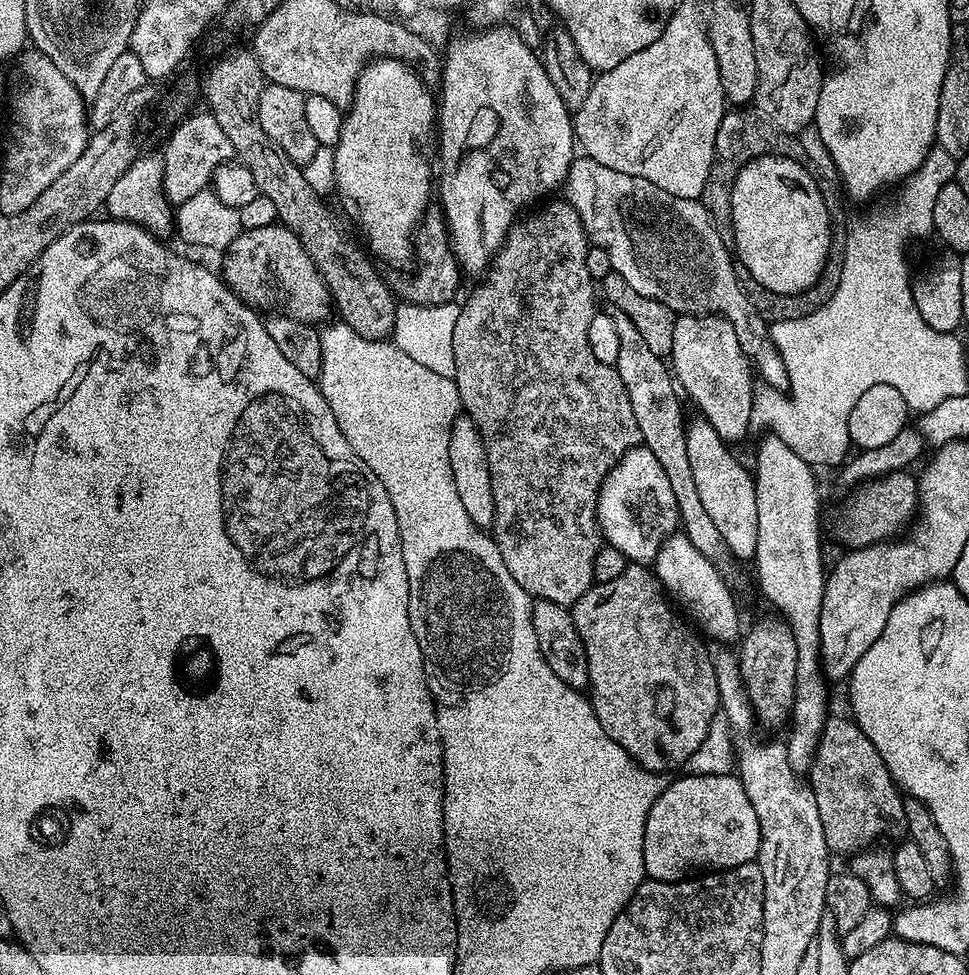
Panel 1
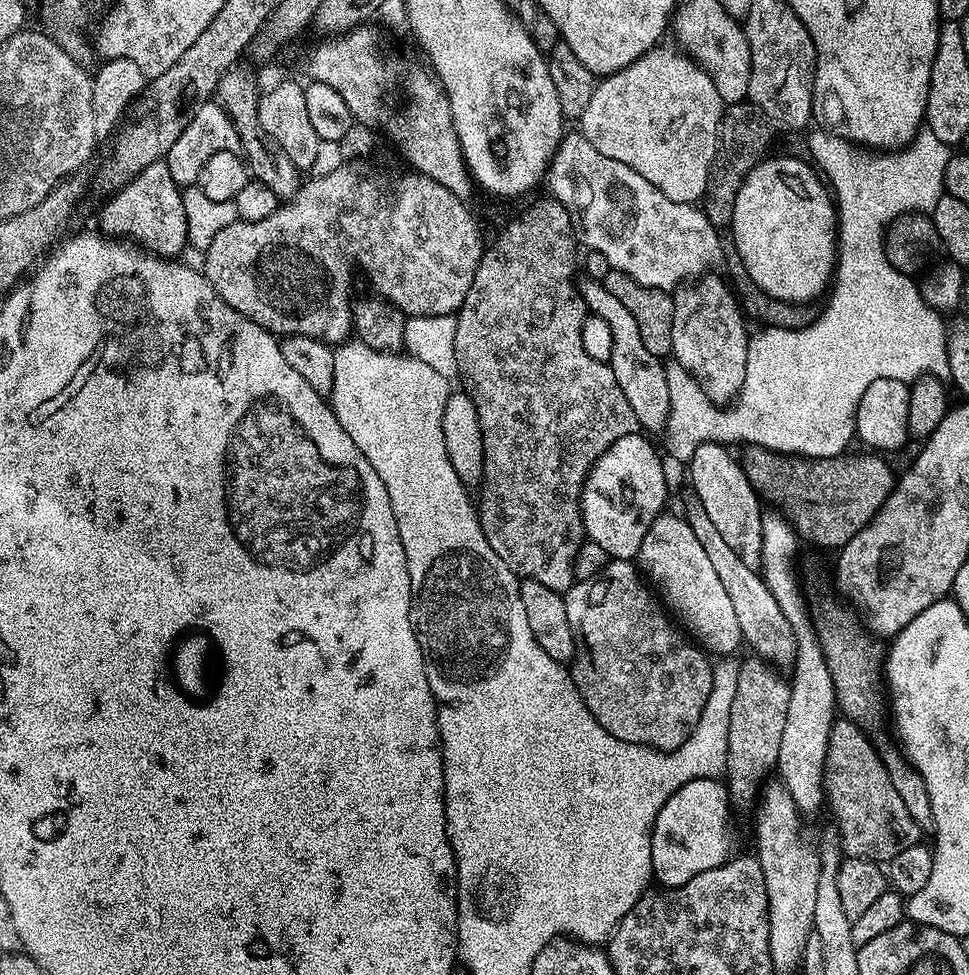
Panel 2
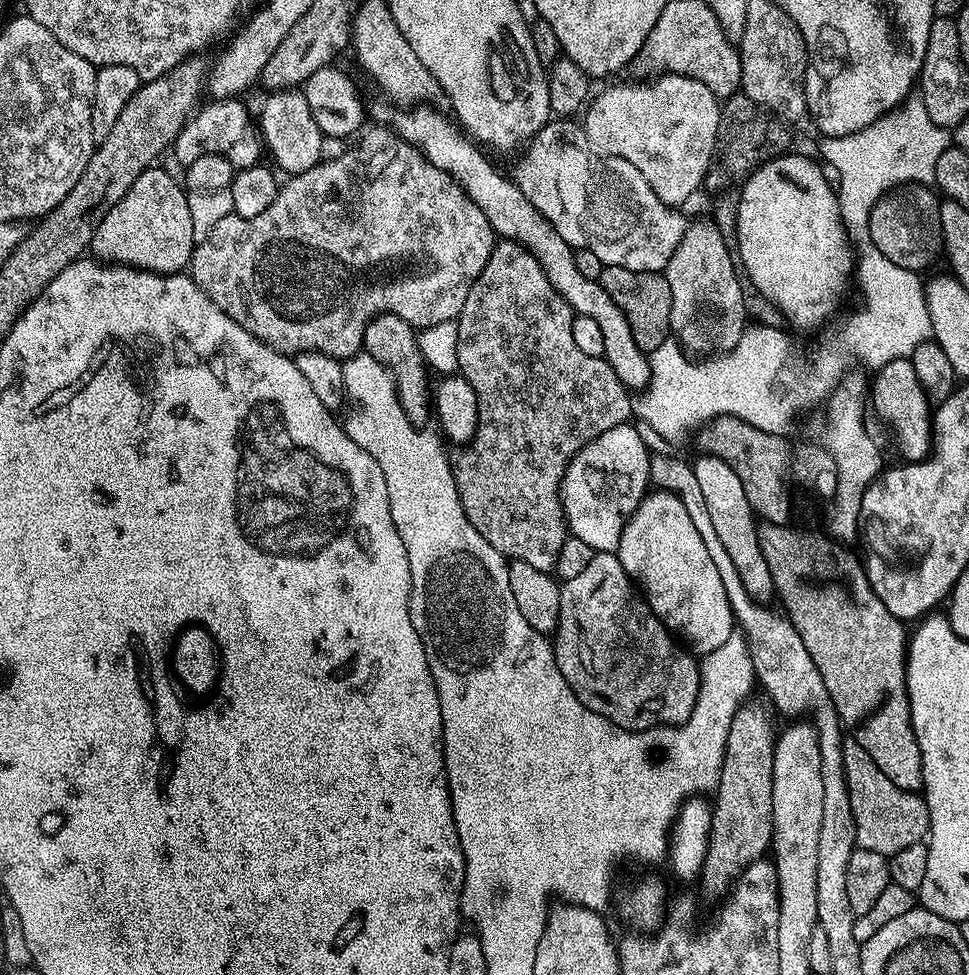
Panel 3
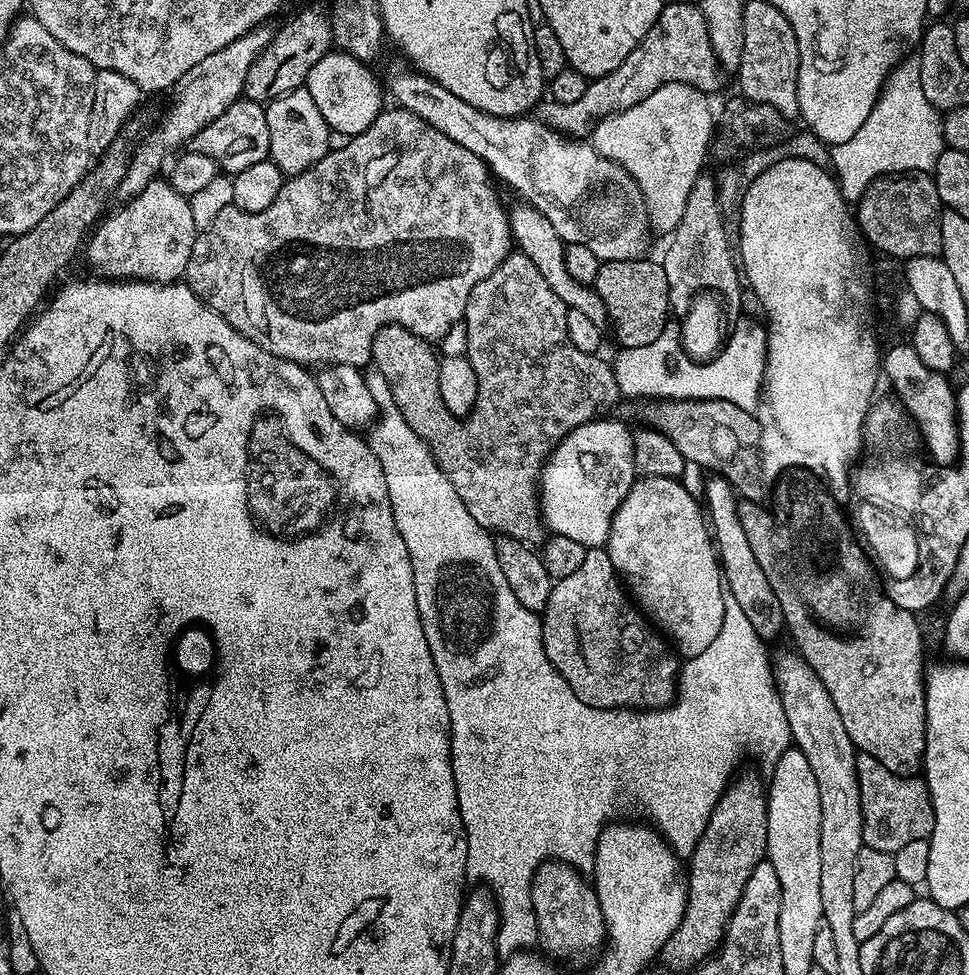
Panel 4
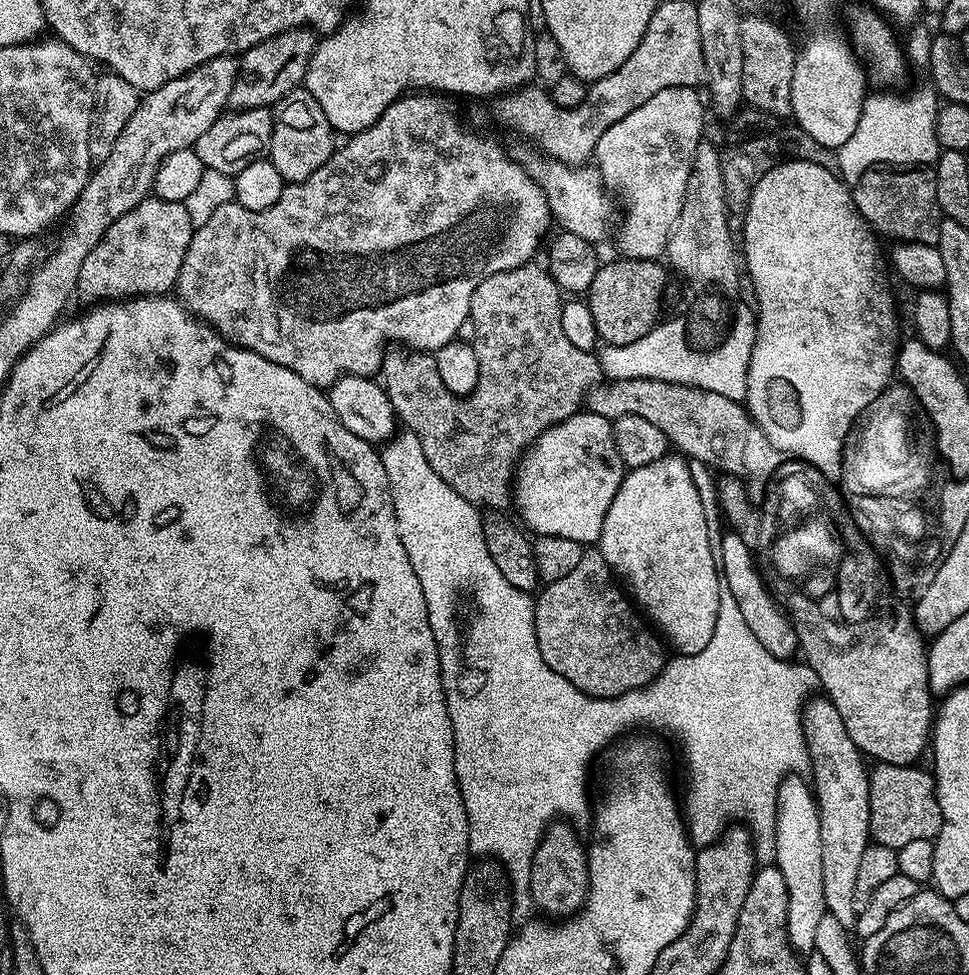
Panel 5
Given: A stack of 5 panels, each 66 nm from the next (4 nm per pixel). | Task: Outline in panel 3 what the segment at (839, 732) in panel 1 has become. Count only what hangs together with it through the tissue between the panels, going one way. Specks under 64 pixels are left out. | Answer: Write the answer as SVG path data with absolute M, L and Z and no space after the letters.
M845 739L842 762L850 794L850 810L854 814L857 848L891 858L898 854L898 850L906 850L906 846L914 846L927 837L930 831L928 802L923 795L894 786L894 782L874 766L874 758L870 758L856 740Z

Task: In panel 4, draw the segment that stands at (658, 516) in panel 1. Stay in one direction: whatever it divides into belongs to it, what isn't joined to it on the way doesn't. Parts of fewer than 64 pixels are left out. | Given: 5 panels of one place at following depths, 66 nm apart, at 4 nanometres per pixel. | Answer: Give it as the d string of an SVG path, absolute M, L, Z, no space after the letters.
M597 418L566 434L566 438L562 438L562 442L548 456L548 461L540 471L540 514L547 531L558 536L574 538L574 542L582 542L586 549L604 548L607 545L614 514L638 479L632 445L633 429L628 429L623 419L608 419Z

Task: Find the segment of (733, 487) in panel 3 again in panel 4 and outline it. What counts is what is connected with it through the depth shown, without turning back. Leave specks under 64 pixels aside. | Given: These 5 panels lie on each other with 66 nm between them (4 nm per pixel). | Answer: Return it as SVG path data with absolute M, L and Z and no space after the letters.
M716 474L705 483L702 498L706 503L706 516L710 521L710 531L714 537L726 591L734 594L750 626L754 626L754 630L762 638L776 636L779 632L783 633L785 631L784 611L778 602L778 594L774 594L774 589L770 586L765 572L762 571L762 566L758 566L758 558L754 558L754 549L750 547L746 533L742 530L742 521L738 518L736 509L738 499L736 489L729 480Z

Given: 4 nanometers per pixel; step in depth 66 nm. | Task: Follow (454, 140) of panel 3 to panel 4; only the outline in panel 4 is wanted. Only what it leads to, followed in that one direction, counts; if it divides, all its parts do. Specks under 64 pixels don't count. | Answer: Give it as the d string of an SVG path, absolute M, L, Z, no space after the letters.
M516 202L516 205L508 212L508 224L512 228L515 247L522 254L526 254L530 262L534 262L538 274L542 274L542 279L550 285L550 290L554 290L554 294L562 298L567 308L582 310L582 314L589 316L596 324L607 325L610 320L608 308L602 302L602 298L598 298L595 287L578 282L570 274L570 270L566 270L566 254L564 253L566 245L564 239L558 234L558 230L550 226L550 218L546 218L531 204Z

